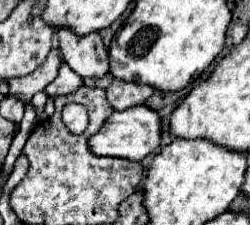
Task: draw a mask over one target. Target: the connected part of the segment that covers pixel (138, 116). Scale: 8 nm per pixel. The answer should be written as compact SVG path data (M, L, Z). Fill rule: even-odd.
M148 106L128 108L124 112L112 112L112 116L102 124L102 128L90 136L88 148L96 156L112 156L140 162L160 146L160 116Z

